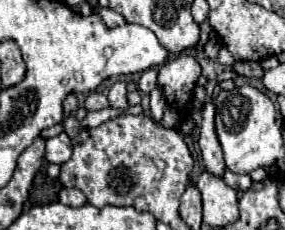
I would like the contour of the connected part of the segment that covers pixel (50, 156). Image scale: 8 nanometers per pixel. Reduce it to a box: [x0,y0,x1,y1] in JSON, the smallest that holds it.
[45,133,71,165]

